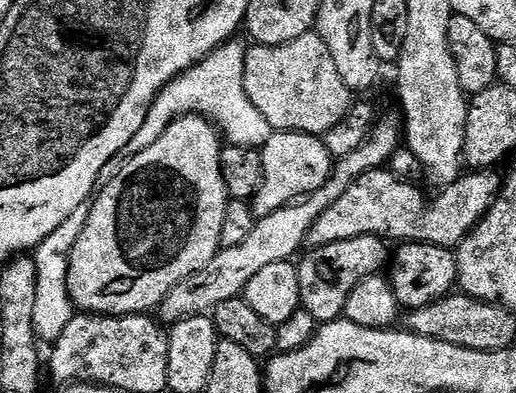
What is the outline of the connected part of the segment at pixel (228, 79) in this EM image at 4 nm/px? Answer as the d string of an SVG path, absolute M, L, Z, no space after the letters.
M228 45L217 47L202 62L197 62L189 67L189 70L167 83L164 93L169 94L170 110L166 112L165 119L157 126L158 135L167 132L169 123L185 118L189 114L210 119L218 131L235 146L260 148L275 133L273 127L267 124L263 112L259 112L259 108L251 104L245 85L239 84L239 80L245 77L244 57L238 56L233 62L229 49Z

